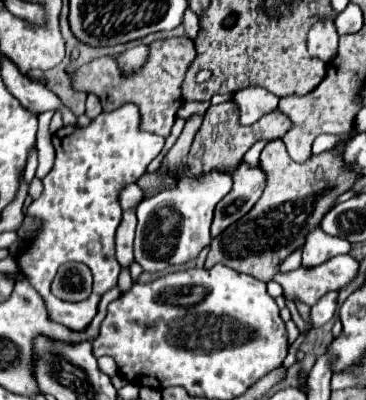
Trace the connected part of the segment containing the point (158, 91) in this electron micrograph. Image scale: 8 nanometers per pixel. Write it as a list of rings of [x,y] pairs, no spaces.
[[[187,36],[165,38],[165,40],[157,40],[157,42],[149,44],[149,56],[147,56],[147,62],[143,64],[143,68],[125,76],[119,70],[119,64],[113,56],[97,58],[97,60],[81,66],[73,74],[73,86],[77,90],[97,94],[101,98],[103,110],[119,108],[125,102],[135,102],[139,106],[141,118],[143,118],[141,128],[147,132],[159,134],[159,136],[169,136],[171,126],[175,122],[175,114],[183,104],[181,82],[185,78],[187,66],[193,62],[193,58],[195,58],[193,40],[189,40]]]

